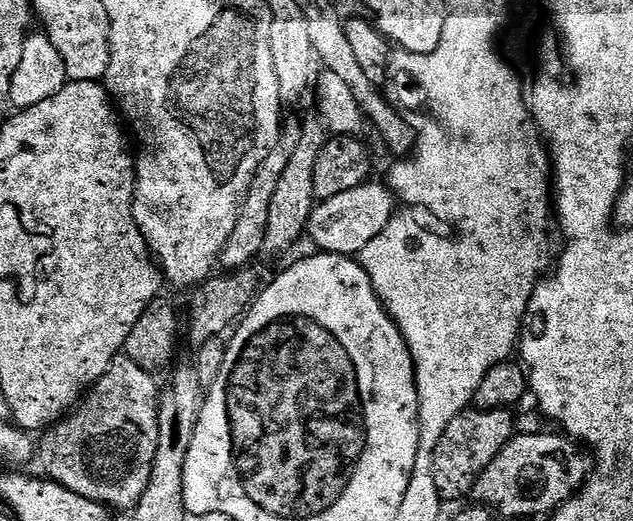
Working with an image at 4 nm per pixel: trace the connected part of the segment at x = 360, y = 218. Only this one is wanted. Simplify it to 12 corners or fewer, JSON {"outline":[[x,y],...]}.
{"outline":[[387,183],[320,200],[306,236],[350,256],[386,230],[398,200]]}

